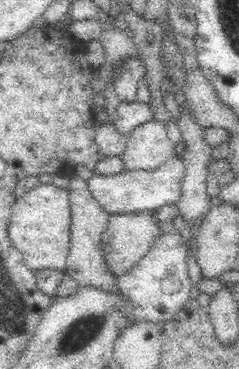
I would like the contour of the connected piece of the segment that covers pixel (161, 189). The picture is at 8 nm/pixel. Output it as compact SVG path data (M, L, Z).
M180 152L169 157L155 170L121 171L114 175L95 175L88 180L93 196L105 205L110 214L152 211L159 206L176 205L182 195L182 182L186 175L184 157Z

